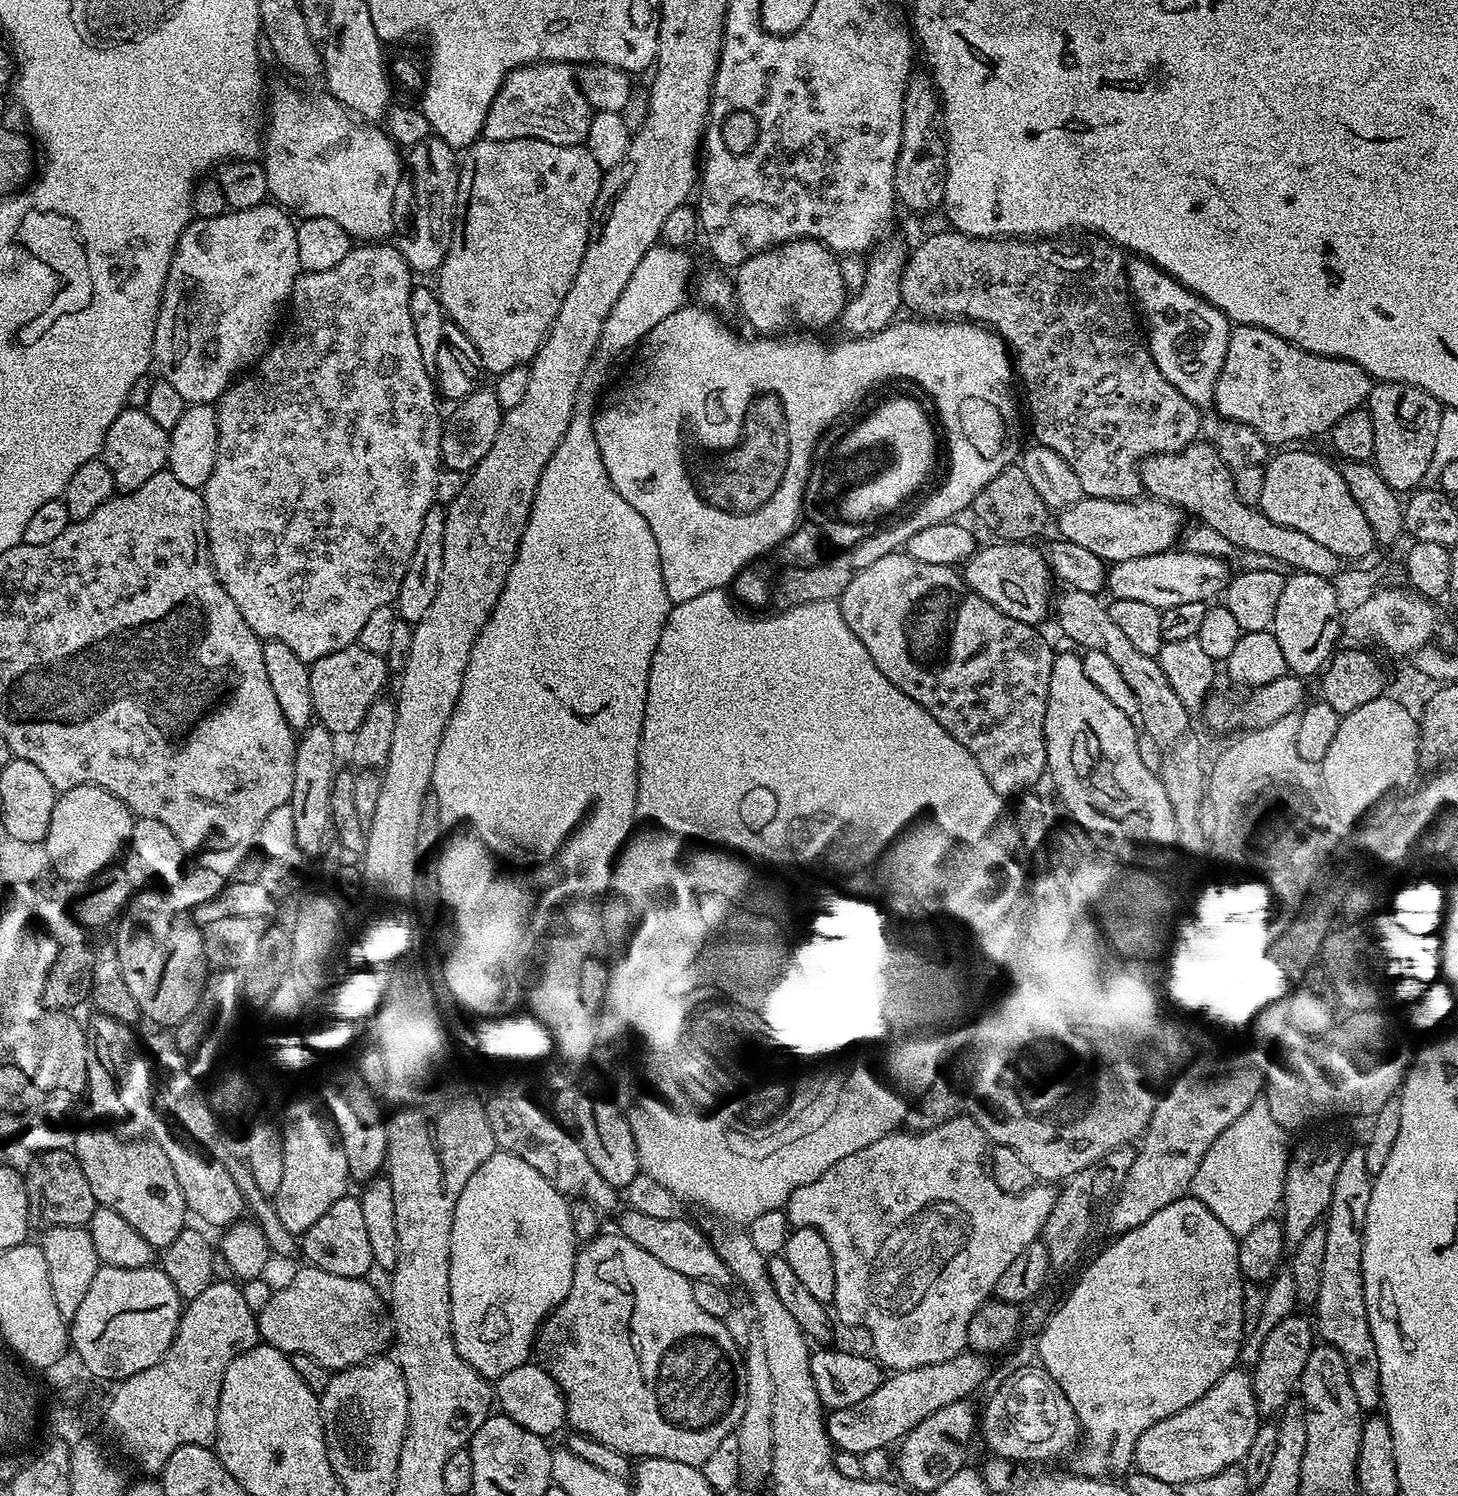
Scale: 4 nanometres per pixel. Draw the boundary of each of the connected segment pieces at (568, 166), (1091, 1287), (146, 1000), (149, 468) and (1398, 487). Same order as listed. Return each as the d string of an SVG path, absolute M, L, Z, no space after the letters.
M480 138L463 153L456 214L452 218L450 250L446 250L446 258L438 273L440 279L438 295L445 317L451 323L457 324L466 334L466 338L470 338L470 342L474 342L478 350L480 367L485 373L499 374L511 368L527 365L536 357L541 342L548 336L550 326L562 306L562 298L566 298L566 290L570 290L570 282L574 282L574 274L578 274L578 266L582 266L582 254L586 254L588 249L588 231L592 229L592 211L598 198L601 179L602 169L598 166L598 162L594 162L594 154L590 154L590 150L584 144L555 144L534 138L517 140Z
M1189 1194L1178 1202L1170 1202L1170 1206L1158 1210L1154 1218L1146 1218L1142 1226L1134 1226L1134 1230L1119 1233L1113 1240L1116 1241L1105 1252L1098 1253L1096 1261L1081 1274L1080 1281L1072 1288L1072 1293L1061 1302L1060 1309L1053 1316L1051 1313L1047 1317L1043 1325L1045 1328L1040 1332L1039 1363L1052 1375L1054 1382L1062 1386L1080 1423L1082 1439L1071 1453L1071 1456L1073 1455L1071 1471L1077 1476L1093 1478L1104 1478L1109 1474L1116 1478L1123 1477L1129 1471L1132 1451L1136 1448L1138 1438L1142 1438L1142 1434L1150 1430L1154 1422L1162 1422L1162 1418L1170 1418L1170 1414L1178 1414L1178 1410L1186 1410L1190 1402L1198 1402L1198 1398L1205 1396L1218 1382L1218 1378L1222 1378L1222 1374L1237 1367L1240 1345L1246 1335L1246 1323L1244 1324L1246 1281L1241 1276L1238 1266L1238 1240L1226 1230L1225 1226L1222 1226L1202 1201Z
M140 890L128 901L114 931L114 959L122 970L126 987L134 994L134 1002L138 1002L141 1017L168 1030L175 1029L200 1005L200 995L210 971L193 913L182 907L171 891Z
M125 407L123 412L110 422L110 430L106 430L102 459L114 478L120 492L138 490L154 474L165 471L168 463L169 429L158 426L154 418L143 408Z
M1380 382L1368 395L1366 407L1374 418L1374 463L1382 478L1398 494L1408 494L1425 483L1424 475L1432 468L1434 441L1438 438L1438 425L1442 423L1442 405L1430 393L1421 388L1402 384Z

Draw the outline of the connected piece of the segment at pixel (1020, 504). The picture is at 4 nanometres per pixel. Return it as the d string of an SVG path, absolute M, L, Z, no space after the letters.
M1019 466L1006 467L990 478L990 482L986 482L986 486L982 486L982 490L970 502L970 512L996 535L993 537L1004 542L1035 541L1035 536L1050 524L1050 509L1046 502L1042 502L1042 494L1034 490L1030 478L1026 478Z

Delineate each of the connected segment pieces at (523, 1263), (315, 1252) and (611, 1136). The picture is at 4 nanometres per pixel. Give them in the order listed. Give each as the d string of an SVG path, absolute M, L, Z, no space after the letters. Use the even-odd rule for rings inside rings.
M495 1151L474 1174L466 1181L462 1194L458 1194L458 1206L454 1206L454 1222L450 1230L450 1302L452 1303L452 1337L454 1346L468 1365L474 1366L480 1375L487 1380L500 1379L502 1374L509 1373L514 1367L529 1361L536 1343L536 1334L540 1331L540 1325L550 1315L554 1308L570 1294L570 1282L574 1282L574 1266L576 1265L576 1253L578 1241L574 1234L574 1226L571 1225L569 1201L534 1166L522 1162L522 1158L514 1158L509 1152Z
M346 1194L342 1198L338 1198L338 1202L334 1202L334 1206L330 1206L330 1210L326 1210L326 1214L322 1214L322 1218L318 1218L318 1222L314 1222L314 1226L310 1226L310 1230L306 1230L302 1234L302 1256L304 1256L309 1265L313 1268L321 1268L326 1270L330 1274L342 1274L342 1278L364 1278L369 1274L368 1271L373 1271L374 1265L372 1263L372 1255L370 1254L370 1241L366 1234L366 1225L364 1220L364 1215L362 1215L362 1206L360 1205L359 1199L355 1195Z
M581 1094L578 1098L578 1139L582 1150L586 1150L586 1158L594 1165L594 1170L610 1182L617 1190L623 1190L634 1182L639 1174L638 1150L634 1142L634 1134L630 1130L630 1122L626 1122L624 1111L615 1099L604 1096L588 1096Z

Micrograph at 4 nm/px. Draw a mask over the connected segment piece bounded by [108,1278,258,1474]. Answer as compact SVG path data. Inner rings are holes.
M217 1279L210 1286L206 1286L206 1290L198 1294L198 1298L183 1305L178 1330L170 1342L170 1350L166 1350L166 1354L157 1364L150 1366L150 1370L142 1370L142 1374L134 1374L115 1385L116 1393L108 1404L108 1424L112 1427L113 1434L120 1436L125 1450L140 1463L140 1468L144 1471L141 1473L160 1473L166 1466L166 1458L170 1458L170 1454L174 1454L178 1446L208 1446L216 1439L218 1402L226 1366L230 1366L230 1362L234 1362L238 1354L250 1350L258 1342L257 1313L246 1306L241 1285L228 1280Z

